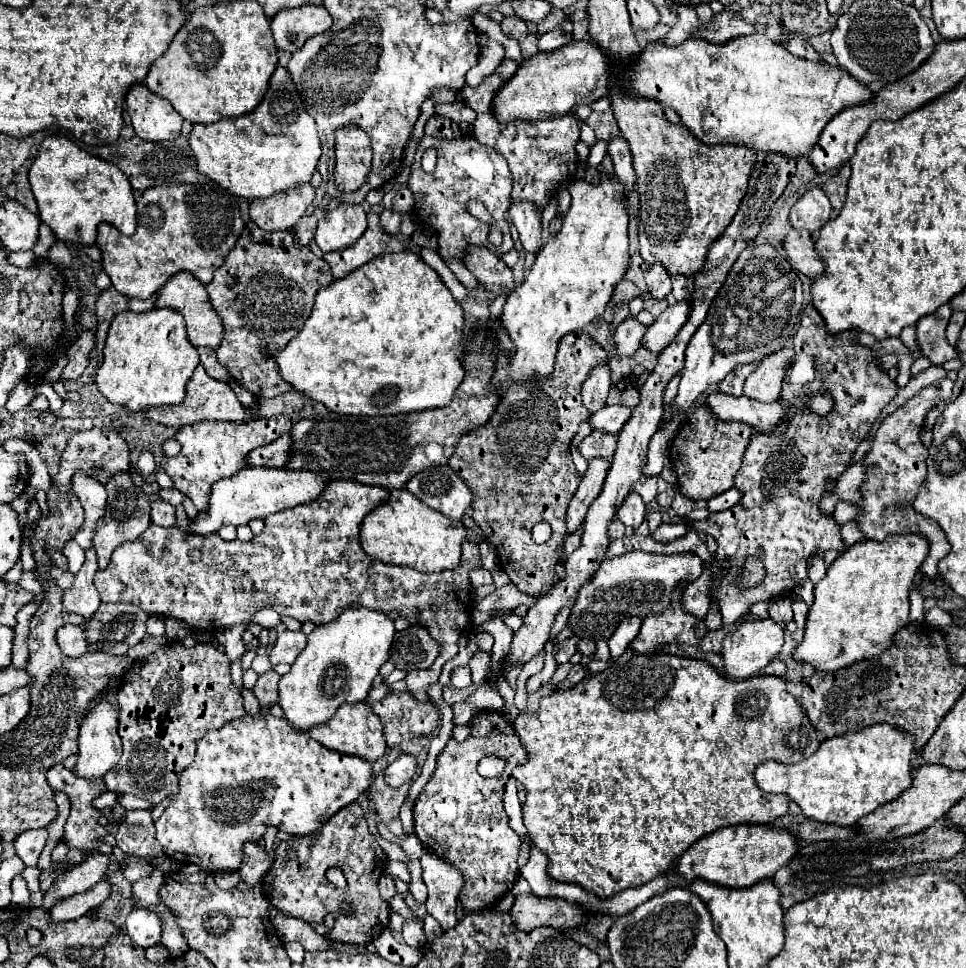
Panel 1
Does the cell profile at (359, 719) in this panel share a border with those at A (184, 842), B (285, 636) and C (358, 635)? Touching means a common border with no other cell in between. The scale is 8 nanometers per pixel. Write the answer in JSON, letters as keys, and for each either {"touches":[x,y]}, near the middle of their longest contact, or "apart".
{"A":{"touches":[336,750]},"B":"apart","C":{"touches":[334,713]}}

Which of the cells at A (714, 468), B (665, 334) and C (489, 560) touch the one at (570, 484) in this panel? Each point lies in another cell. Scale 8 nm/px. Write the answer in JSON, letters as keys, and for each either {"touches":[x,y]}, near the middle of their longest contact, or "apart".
{"A":"apart","B":{"touches":[642,335]},"C":{"touches":[494,547]}}

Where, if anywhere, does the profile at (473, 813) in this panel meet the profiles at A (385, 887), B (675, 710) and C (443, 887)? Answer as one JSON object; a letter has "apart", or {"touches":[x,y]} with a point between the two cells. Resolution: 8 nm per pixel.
{"A":"apart","B":{"touches":[522,746]},"C":{"touches":[454,866]}}

